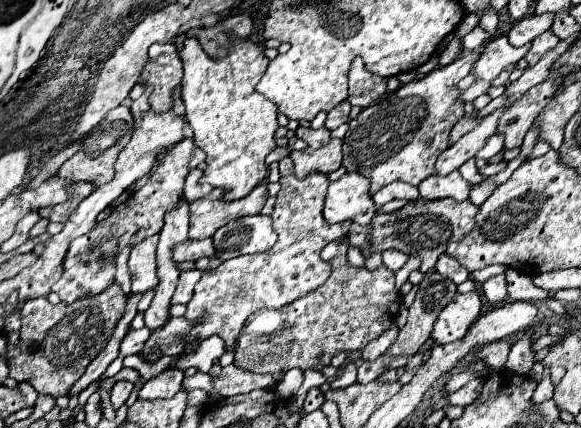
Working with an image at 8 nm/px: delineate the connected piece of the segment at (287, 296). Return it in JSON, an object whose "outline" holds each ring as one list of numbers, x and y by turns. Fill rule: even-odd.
{"outline":[[289,156,278,163,281,189,277,194,275,210,271,214,273,230,279,236,277,244,263,254,231,258,213,272,203,274,191,302,187,304,185,314,187,318,203,316,203,320,189,332,187,342,191,342,195,336,199,340,205,340,211,334,219,334,229,350,237,344,241,328,253,312,265,306,281,308,283,304,289,304,309,294,313,288,321,286,329,278,329,264,325,264,319,254,331,240,345,236,351,222,329,224,323,220,321,210,325,200,325,188,329,184,327,174,311,172,305,178,297,178,293,174,293,162]]}

